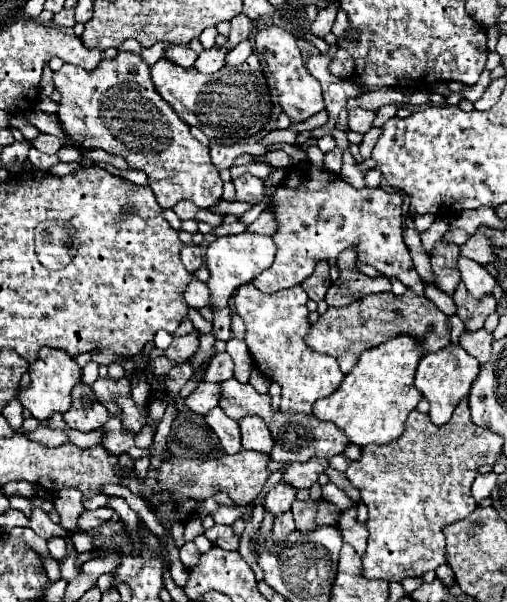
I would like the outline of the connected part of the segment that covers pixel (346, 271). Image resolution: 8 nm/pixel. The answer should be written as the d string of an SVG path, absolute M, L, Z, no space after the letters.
M348 249L342 255L338 255L340 277L328 289L328 295L324 299L330 307L332 305L346 305L346 303L352 303L354 299L362 299L364 295L382 293L382 291L392 289L392 285L390 285L390 281L386 277L370 279L370 277L358 273L356 267L354 267L354 261L356 261L354 249Z

